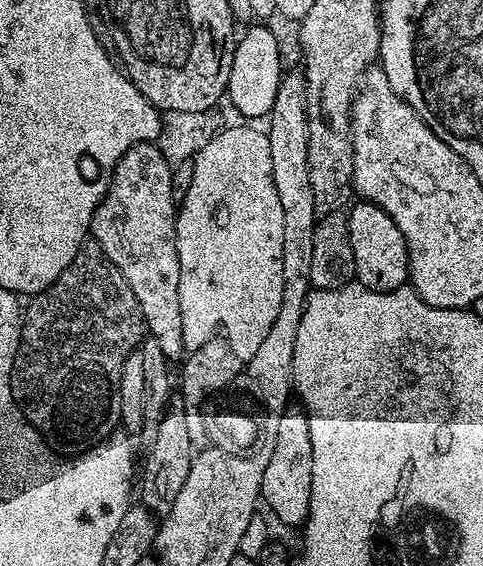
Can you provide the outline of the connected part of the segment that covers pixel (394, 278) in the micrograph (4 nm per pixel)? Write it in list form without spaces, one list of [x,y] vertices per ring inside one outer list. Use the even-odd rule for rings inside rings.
[[[359,201],[346,212],[349,245],[353,245],[355,279],[371,291],[395,291],[408,282],[407,246],[401,229],[376,203]]]

